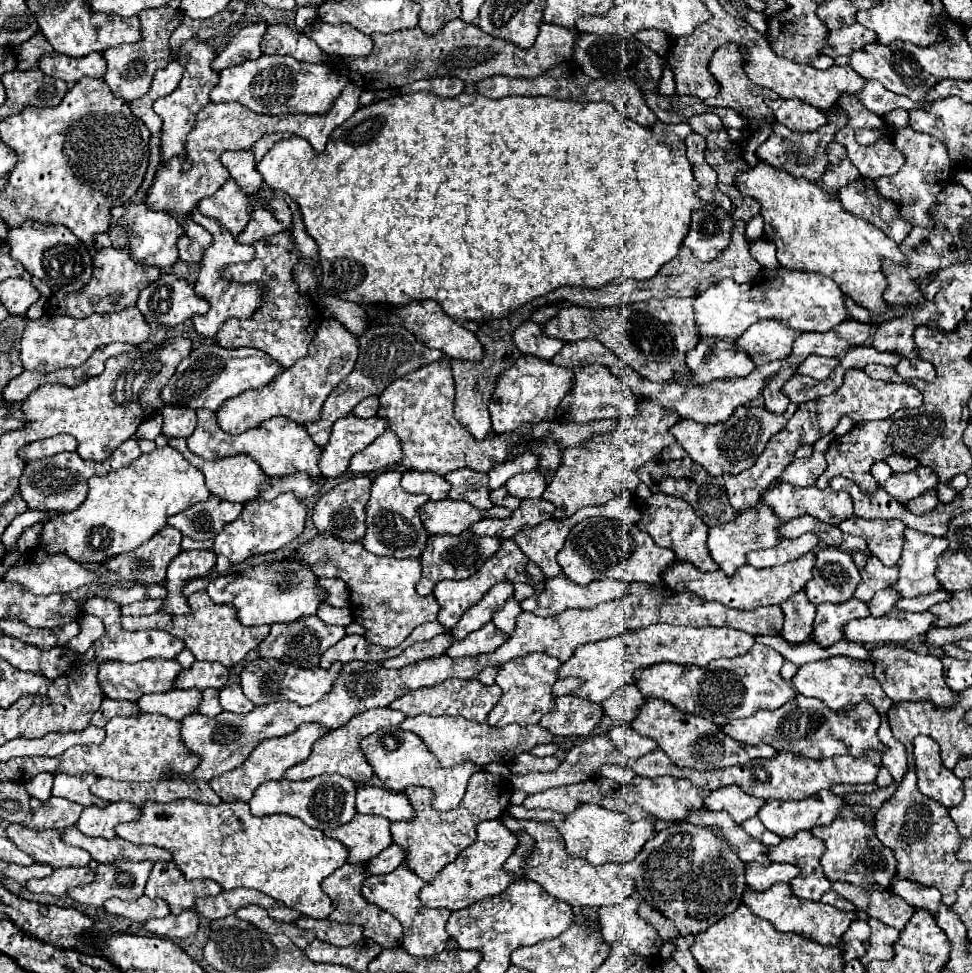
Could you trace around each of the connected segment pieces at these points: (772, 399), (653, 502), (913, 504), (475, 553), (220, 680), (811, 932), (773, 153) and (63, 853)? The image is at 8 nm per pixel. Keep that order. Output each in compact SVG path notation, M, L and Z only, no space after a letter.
M790 365L790 367L784 367L782 371L774 373L774 377L770 377L770 381L764 385L762 389L762 395L764 395L764 407L774 411L774 413L784 413L786 407L788 407L788 397L782 391L782 383L786 383L786 379L790 379L792 375L796 375L796 365Z
M658 493L658 495L652 495L652 497L644 499L642 505L640 505L640 511L642 511L642 519L636 525L642 531L646 531L654 539L656 545L672 549L676 553L676 559L688 561L702 571L716 571L718 569L718 565L712 561L712 557L706 549L708 525L702 523L702 519L694 513L694 509L684 499L668 497L664 493Z
M928 491L928 495L920 495L918 499L904 503L904 507L910 509L914 515L928 515L930 511L934 511L936 505L938 505L938 495L934 495L934 491Z
M464 531L462 535L434 535L434 537L428 537L426 547L424 547L422 555L420 555L422 579L416 585L418 595L430 595L434 591L434 585L438 581L442 581L442 579L468 579L498 549L500 549L500 539L476 537L470 531Z
M196 661L190 669L182 671L178 679L174 681L176 689L222 689L228 681L228 669L220 663L208 663L208 661Z
M776 883L774 887L766 889L762 893L746 889L742 901L754 915L770 921L776 927L776 931L802 935L814 943L822 943L824 947L838 945L844 931L848 929L848 925L856 919L856 913L846 913L846 911L840 911L840 909L830 907L830 905L820 903L820 901L812 903L812 899L798 899L796 895L792 895L788 883Z
M838 103L832 105L828 115L830 115L830 123L826 123L824 127L820 127L816 131L810 131L810 133L798 133L798 131L792 131L792 129L780 125L780 123L774 123L774 133L756 151L758 159L766 161L772 167L784 167L784 171L788 171L794 177L806 177L810 181L818 181L822 177L826 165L828 165L826 145L830 141L834 141L834 135L842 127L846 127L846 113L838 107Z
M8 825L6 827L8 837L16 843L20 851L30 853L32 859L38 863L46 863L54 869L58 867L84 867L90 863L90 853L66 845L60 839L60 831L48 829L48 831L32 831L24 825Z

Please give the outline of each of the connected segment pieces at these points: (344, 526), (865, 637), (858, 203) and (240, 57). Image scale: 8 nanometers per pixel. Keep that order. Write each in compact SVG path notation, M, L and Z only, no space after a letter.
M358 475L358 477L350 477L348 481L336 485L328 493L324 493L312 509L312 521L314 521L316 529L328 531L346 541L360 541L366 533L366 503L368 503L368 495L370 495L370 485L372 485L372 481L366 475L364 477Z
M892 609L884 617L866 617L860 621L850 621L844 627L844 639L854 643L906 643L912 637L926 635L934 615L926 613L906 613Z
M860 177L854 183L842 187L838 191L838 199L846 211L876 225L896 243L902 243L912 229L910 223L906 219L902 219L898 205L880 197L876 193L874 181L870 181L870 179Z
M258 21L240 29L240 33L228 43L228 47L216 55L216 59L212 61L212 69L220 73L226 67L240 65L248 59L258 59L264 31L266 31L266 21Z

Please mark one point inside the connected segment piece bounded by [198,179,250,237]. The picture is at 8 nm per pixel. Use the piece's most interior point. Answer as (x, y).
(230, 207)

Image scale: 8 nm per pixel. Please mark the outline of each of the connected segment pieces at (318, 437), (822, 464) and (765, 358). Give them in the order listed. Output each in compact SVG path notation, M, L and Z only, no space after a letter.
M370 325L366 329L366 335L362 335L362 339L358 339L358 347L360 347L360 353L358 353L358 363L354 365L354 371L328 395L326 403L322 405L322 419L318 423L306 425L308 435L320 449L326 445L334 421L338 417L350 413L352 407L356 403L360 403L366 395L380 395L394 379L400 379L402 375L408 375L408 373L444 357L442 351L430 349L430 347L424 347L422 343L418 343L416 337L400 325Z
M834 433L818 439L814 443L814 455L810 459L794 459L786 471L782 473L780 479L792 483L792 485L804 485L810 487L814 485L814 481L822 475L822 471L826 469L826 461L824 461L824 453L830 445L830 441L834 439Z
M762 319L736 339L736 351L746 351L754 365L760 367L776 359L786 359L800 333L788 323L778 323L778 319Z

